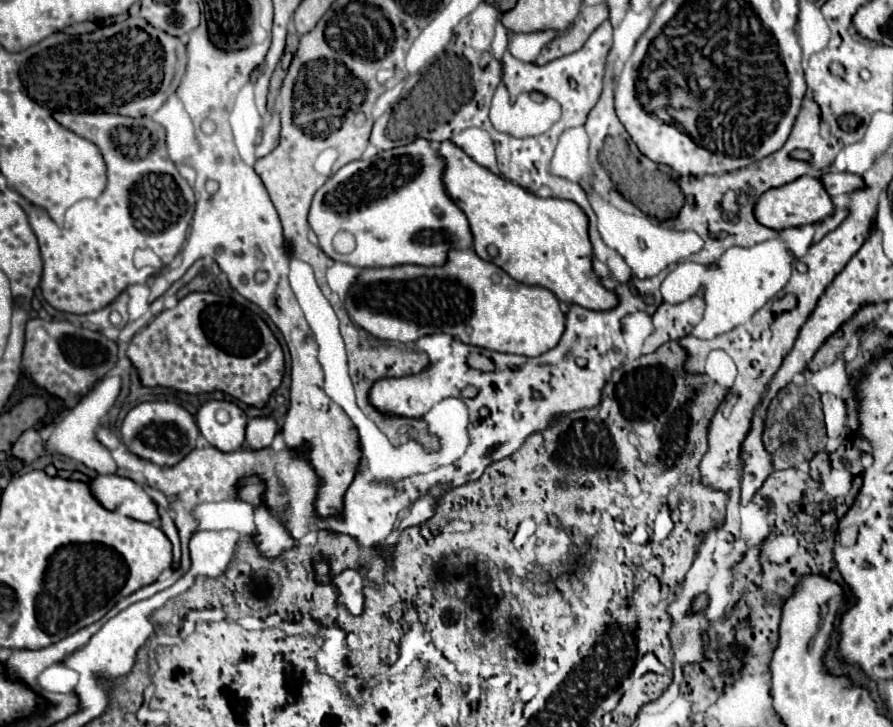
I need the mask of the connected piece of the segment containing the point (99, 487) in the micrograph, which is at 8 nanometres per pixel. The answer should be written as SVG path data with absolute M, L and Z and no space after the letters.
M98 475L90 481L90 493L108 511L158 525L158 511L142 485L120 475Z

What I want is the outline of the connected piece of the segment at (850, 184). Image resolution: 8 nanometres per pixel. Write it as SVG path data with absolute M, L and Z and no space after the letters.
M824 173L820 175L820 181L828 195L840 195L840 193L852 193L858 187L864 187L862 177L850 175L850 173Z

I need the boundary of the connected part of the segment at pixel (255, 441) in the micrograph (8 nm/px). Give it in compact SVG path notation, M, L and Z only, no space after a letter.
M276 411L266 415L266 417L252 417L246 425L246 445L252 449L262 449L268 447L278 433L278 423L276 423Z

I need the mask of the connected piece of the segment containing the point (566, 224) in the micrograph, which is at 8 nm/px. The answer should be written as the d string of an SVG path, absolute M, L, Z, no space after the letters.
M450 141L440 143L436 151L444 157L442 181L446 193L468 217L472 245L480 259L494 263L520 283L546 287L568 305L582 305L596 311L616 305L616 295L604 289L592 271L588 219L576 203L554 197L540 199L520 185L480 167Z

